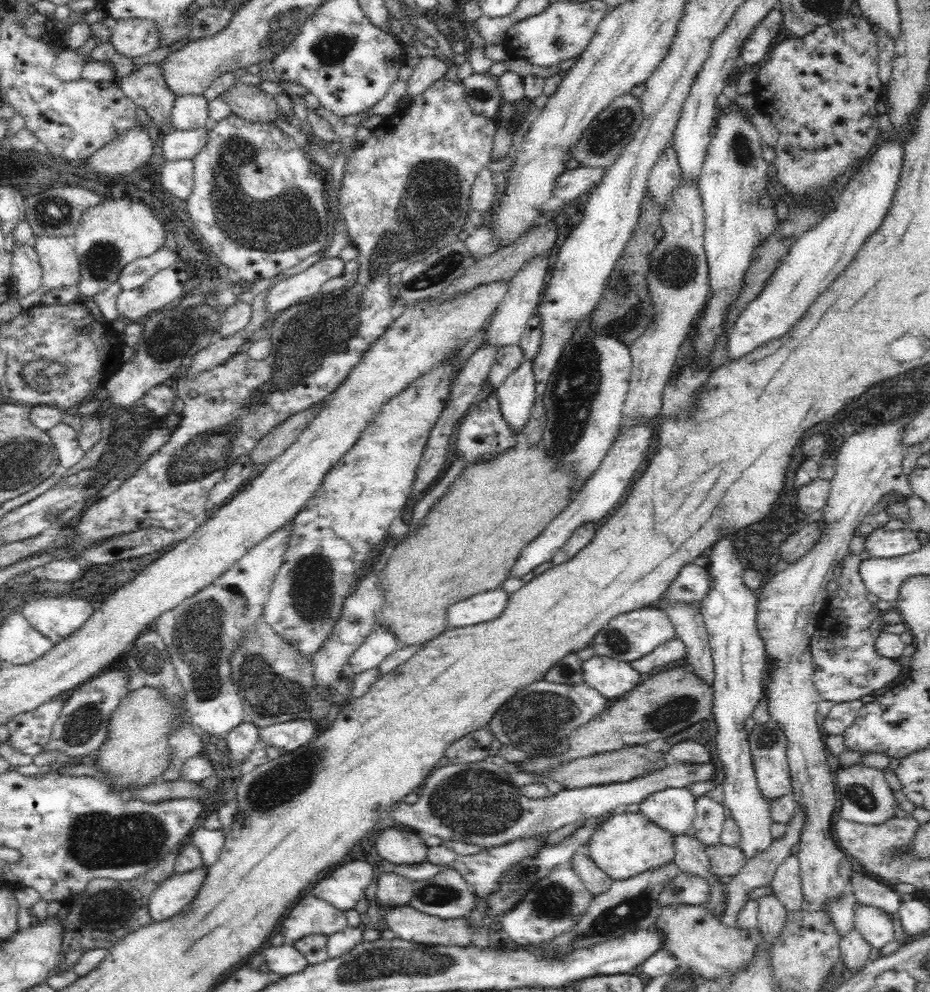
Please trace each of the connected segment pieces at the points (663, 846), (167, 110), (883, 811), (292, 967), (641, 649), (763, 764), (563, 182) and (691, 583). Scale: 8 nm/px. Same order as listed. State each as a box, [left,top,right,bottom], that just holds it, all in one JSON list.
[[584,813,674,881],[116,64,176,134],[834,763,897,825],[263,942,308,976],[591,607,675,662],[748,718,793,801],[552,167,606,208],[667,562,709,606]]

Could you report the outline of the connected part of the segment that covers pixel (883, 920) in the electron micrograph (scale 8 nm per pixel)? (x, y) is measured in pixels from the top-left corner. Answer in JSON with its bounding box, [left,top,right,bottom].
[852,902,894,948]

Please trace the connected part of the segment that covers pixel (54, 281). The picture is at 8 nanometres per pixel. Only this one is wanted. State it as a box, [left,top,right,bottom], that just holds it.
[19,236,81,309]

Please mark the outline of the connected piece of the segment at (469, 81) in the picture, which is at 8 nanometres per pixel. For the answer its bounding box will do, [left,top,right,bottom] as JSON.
[460,73,501,119]

